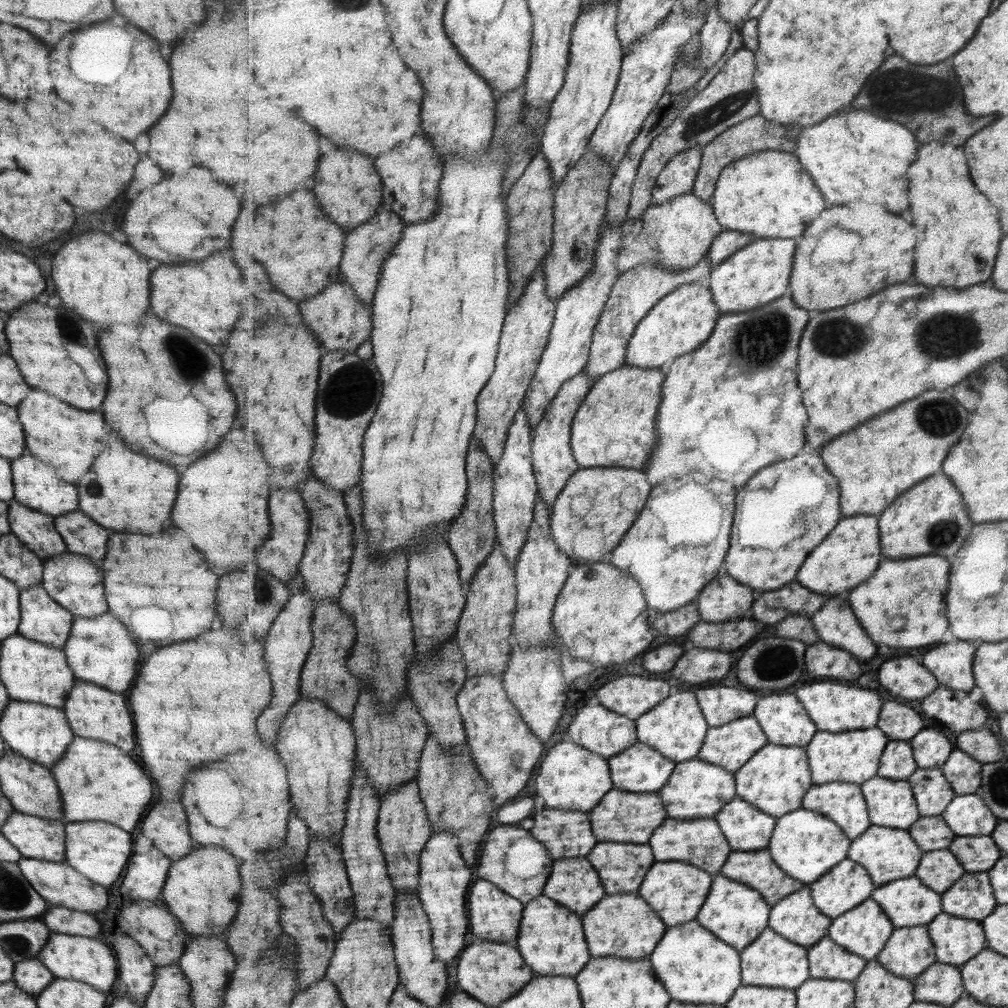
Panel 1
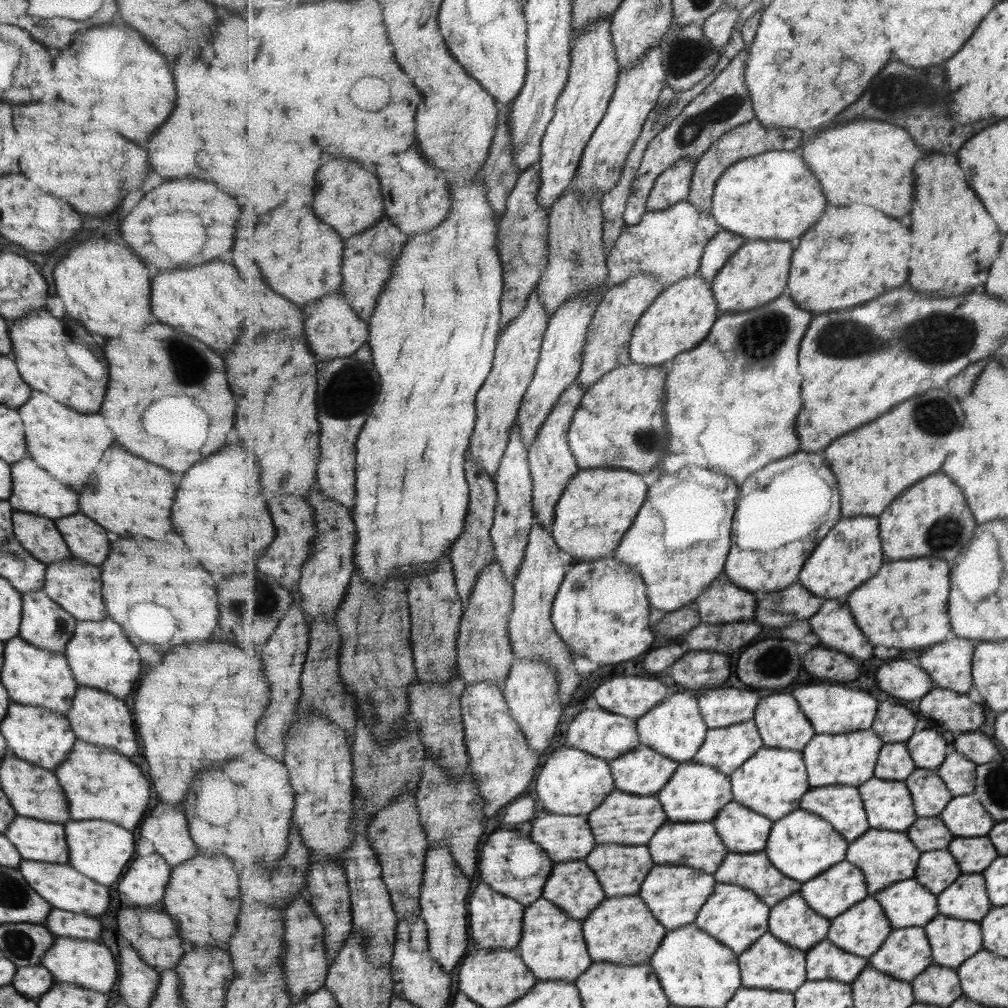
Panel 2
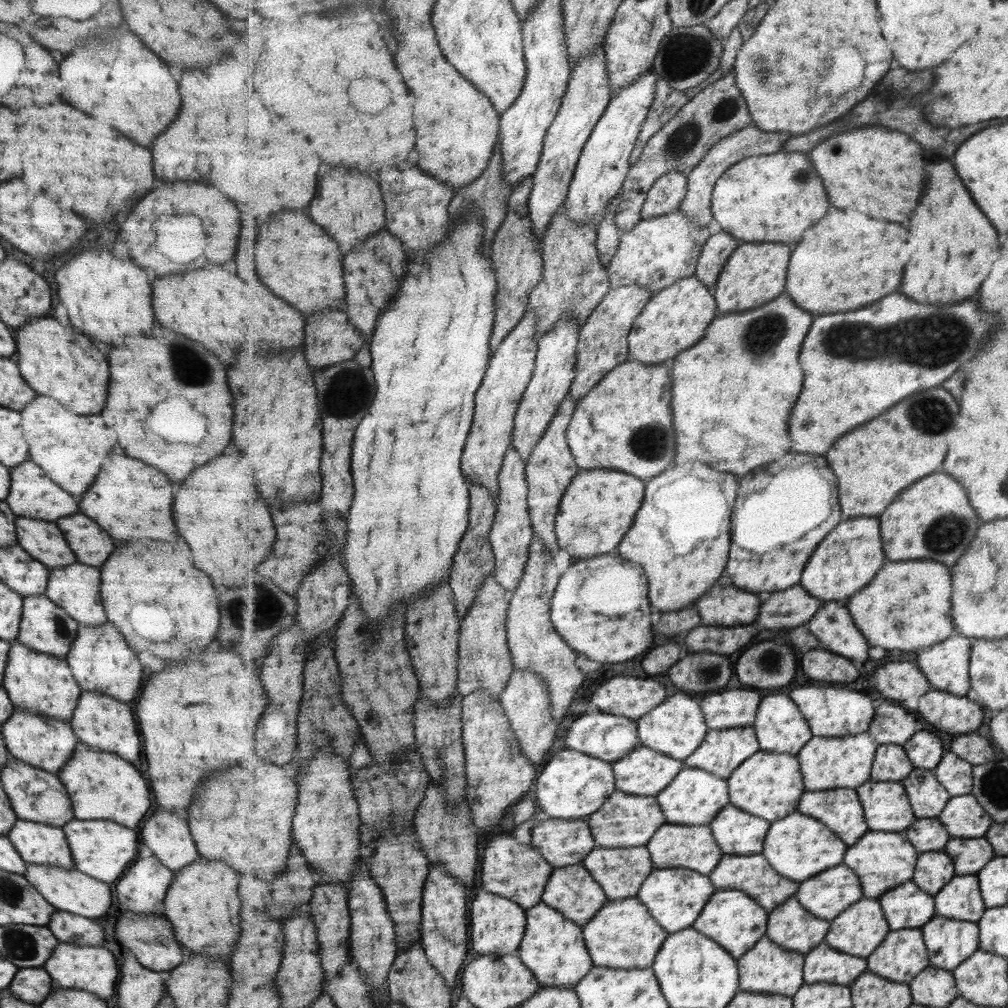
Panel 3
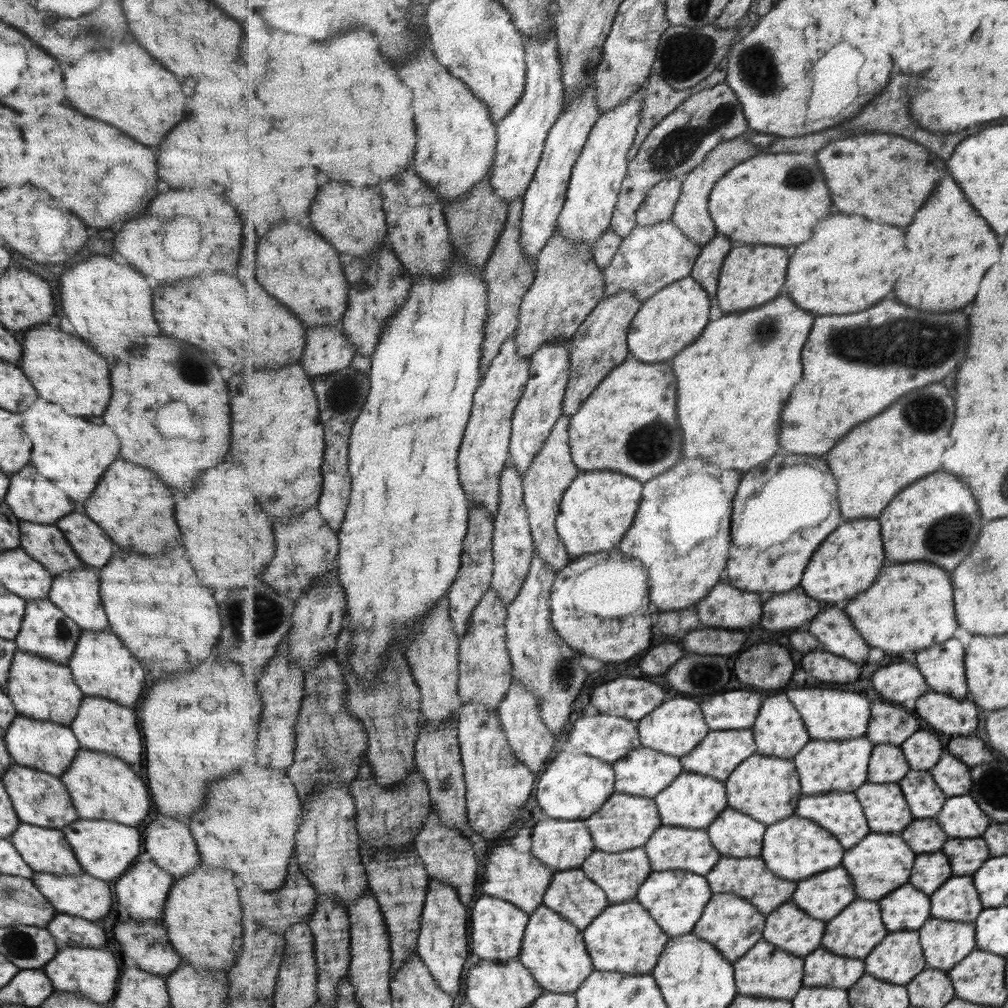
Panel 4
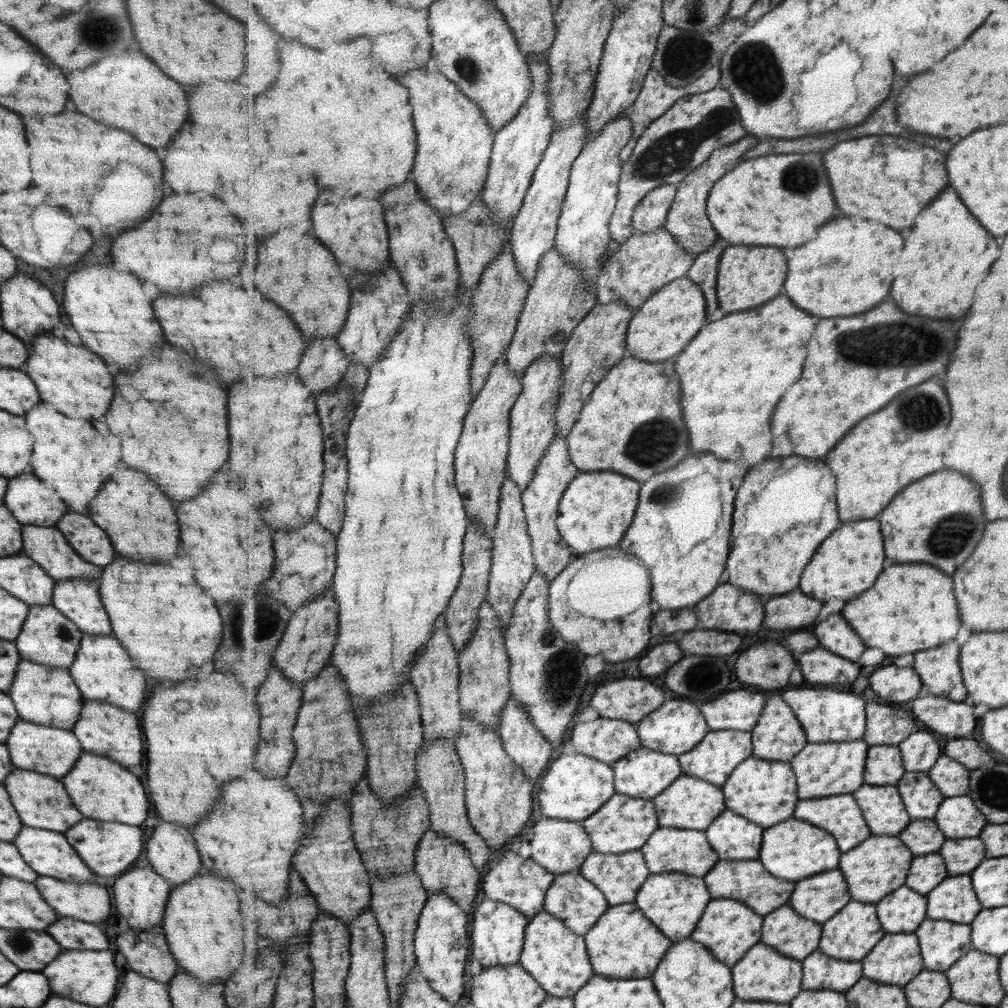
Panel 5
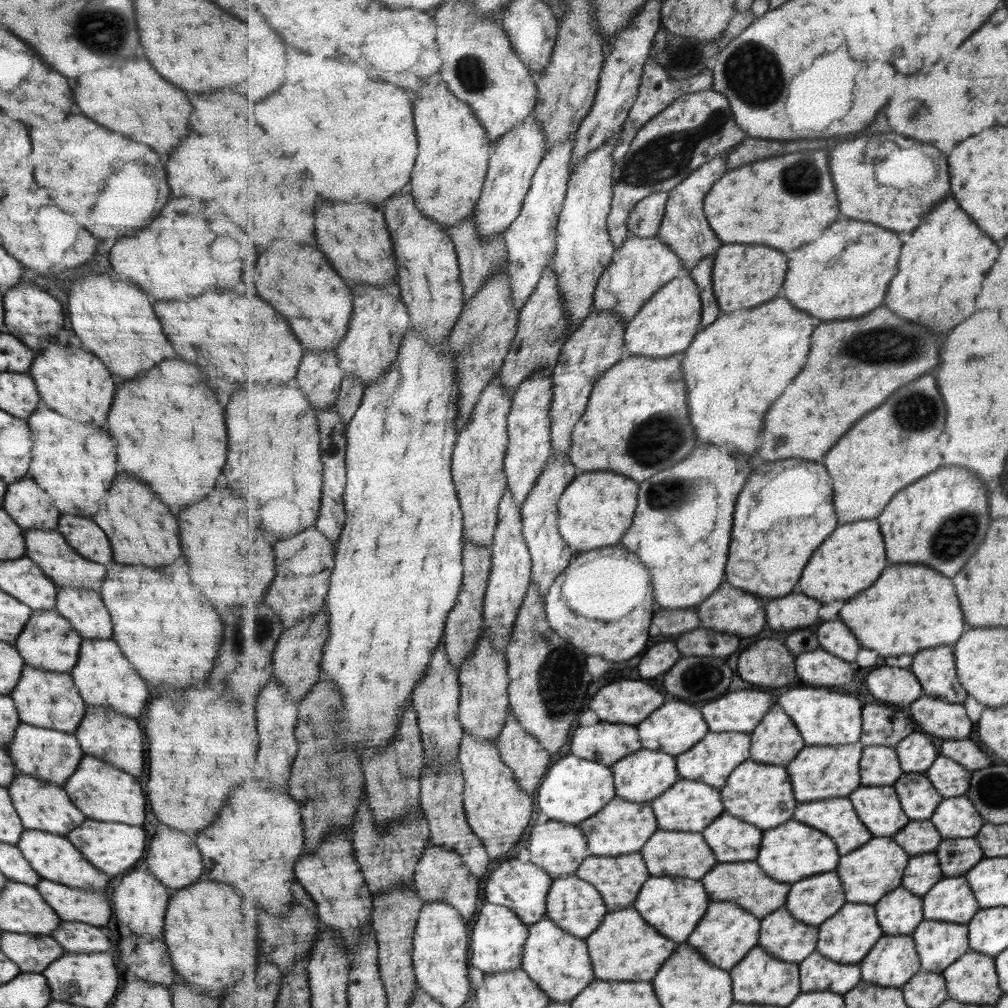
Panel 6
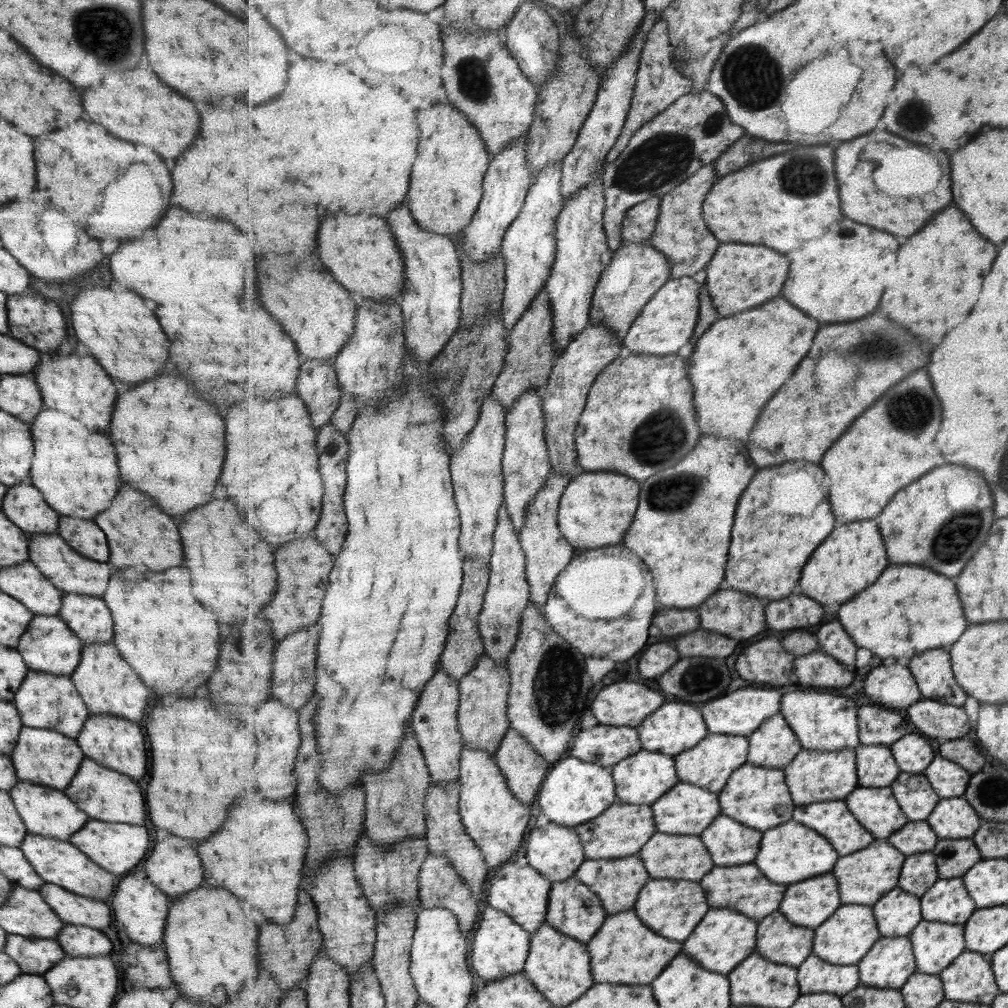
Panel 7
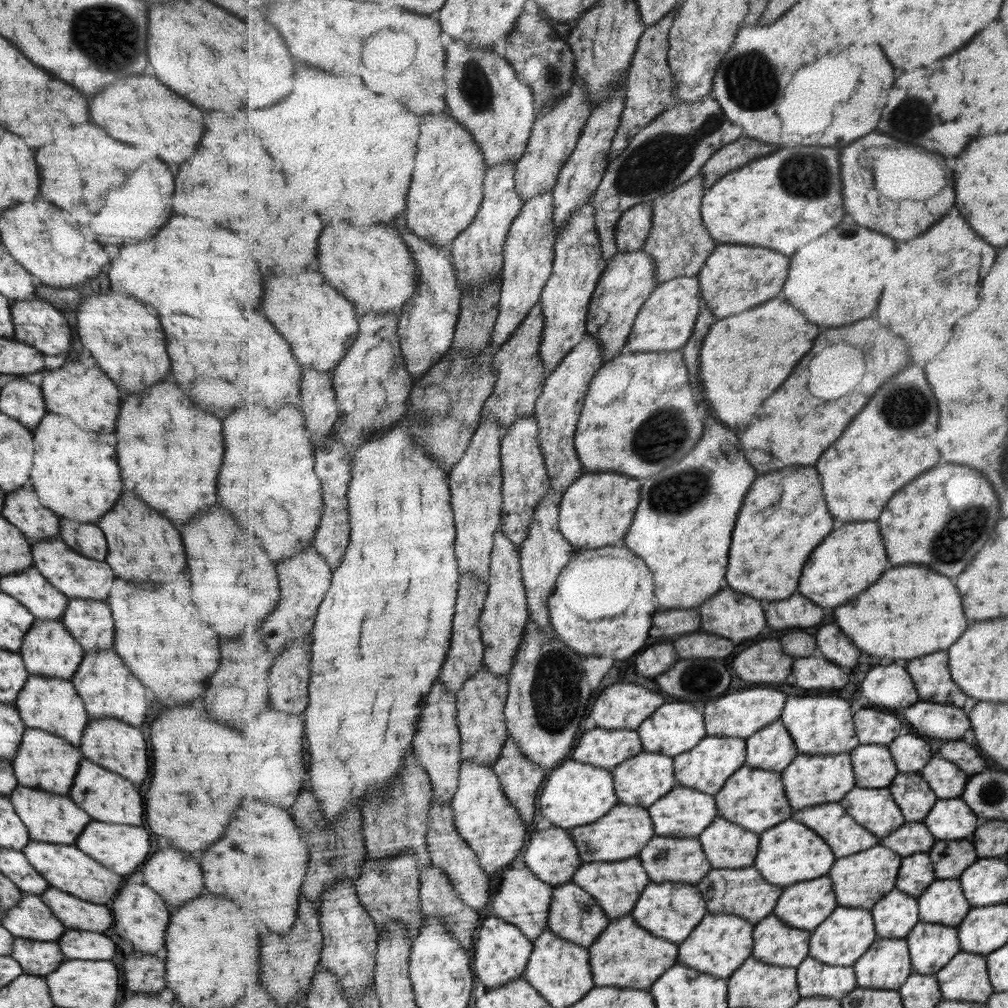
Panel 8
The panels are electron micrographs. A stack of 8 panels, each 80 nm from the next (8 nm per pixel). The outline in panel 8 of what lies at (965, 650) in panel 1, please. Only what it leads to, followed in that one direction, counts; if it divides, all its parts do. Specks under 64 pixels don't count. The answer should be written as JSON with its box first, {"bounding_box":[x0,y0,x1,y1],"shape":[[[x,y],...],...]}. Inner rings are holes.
{"bounding_box":[906,652,967,708],"shape":[[[935,652],[931,656],[922,656],[906,664],[921,700],[949,704],[963,708],[967,694],[954,681],[950,671],[949,654]]]}

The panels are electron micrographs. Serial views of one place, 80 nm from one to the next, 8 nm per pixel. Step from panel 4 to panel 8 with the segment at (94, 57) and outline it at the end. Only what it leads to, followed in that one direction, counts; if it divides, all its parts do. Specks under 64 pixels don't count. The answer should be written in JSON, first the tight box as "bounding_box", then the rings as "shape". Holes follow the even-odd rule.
{"bounding_box":[89,74,203,164],"shape":[[[143,74],[141,76],[131,76],[127,80],[119,80],[115,84],[107,86],[89,104],[89,116],[113,140],[119,140],[119,142],[131,144],[131,146],[147,148],[151,154],[155,154],[165,164],[181,164],[181,162],[189,160],[195,154],[197,144],[203,136],[203,116],[201,116],[201,112],[197,108],[193,108],[189,102],[185,102],[183,98],[177,98],[171,90],[167,90],[163,84],[159,84],[153,76],[143,76]]]}

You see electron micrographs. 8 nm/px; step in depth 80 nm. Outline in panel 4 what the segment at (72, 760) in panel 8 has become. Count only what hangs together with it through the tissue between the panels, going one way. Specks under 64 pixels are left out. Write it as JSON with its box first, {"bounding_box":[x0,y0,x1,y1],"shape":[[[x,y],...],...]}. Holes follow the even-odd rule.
{"bounding_box":[3,716,79,778],"shape":[[[16,716],[11,721],[3,740],[13,763],[47,772],[55,778],[59,778],[69,768],[71,760],[75,758],[75,752],[79,750],[77,740],[69,728],[21,716]]]}

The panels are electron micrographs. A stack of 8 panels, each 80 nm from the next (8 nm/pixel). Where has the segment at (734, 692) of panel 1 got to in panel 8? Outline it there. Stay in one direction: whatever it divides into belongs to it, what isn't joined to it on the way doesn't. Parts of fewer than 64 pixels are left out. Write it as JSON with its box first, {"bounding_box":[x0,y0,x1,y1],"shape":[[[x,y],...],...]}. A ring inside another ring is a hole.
{"bounding_box":[702,688,787,739],"shape":[[[751,688],[751,690],[741,690],[729,696],[723,696],[719,700],[707,703],[702,707],[706,721],[706,731],[708,736],[731,737],[749,739],[756,732],[782,718],[786,708],[787,694],[769,690],[769,688]]]}

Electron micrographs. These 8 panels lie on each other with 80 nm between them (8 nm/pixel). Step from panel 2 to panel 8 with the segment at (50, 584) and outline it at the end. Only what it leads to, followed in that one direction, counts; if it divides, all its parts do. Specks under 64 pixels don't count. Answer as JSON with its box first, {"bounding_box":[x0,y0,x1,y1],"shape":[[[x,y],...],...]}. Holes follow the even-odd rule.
{"bounding_box":[59,598,114,649],"shape":[[[69,598],[59,621],[81,649],[112,649],[114,626],[107,604],[99,600]]]}

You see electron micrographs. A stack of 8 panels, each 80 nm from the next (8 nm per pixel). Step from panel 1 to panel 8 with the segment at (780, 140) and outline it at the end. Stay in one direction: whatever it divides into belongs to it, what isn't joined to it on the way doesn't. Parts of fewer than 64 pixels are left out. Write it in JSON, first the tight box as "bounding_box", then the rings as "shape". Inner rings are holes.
{"bounding_box":[644,174,715,282],"shape":[[[699,174],[695,178],[689,180],[682,186],[677,187],[673,192],[665,193],[653,201],[654,208],[654,227],[651,229],[649,238],[644,244],[644,251],[648,252],[656,262],[656,270],[658,270],[658,282],[667,282],[674,278],[682,276],[698,276],[703,268],[703,264],[707,262],[707,258],[713,254],[715,250],[715,240],[713,236],[707,232],[702,217],[702,200],[706,195],[707,188],[704,185],[704,174]]]}

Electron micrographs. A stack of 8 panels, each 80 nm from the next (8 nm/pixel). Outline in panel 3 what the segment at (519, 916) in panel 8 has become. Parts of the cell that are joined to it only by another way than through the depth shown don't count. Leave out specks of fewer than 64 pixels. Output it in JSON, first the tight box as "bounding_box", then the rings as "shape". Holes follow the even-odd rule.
{"bounding_box":[482,833,554,910],"shape":[[[505,833],[493,837],[484,850],[482,884],[485,891],[507,897],[530,910],[542,901],[553,871],[554,866],[531,843],[521,846],[511,834]]]}

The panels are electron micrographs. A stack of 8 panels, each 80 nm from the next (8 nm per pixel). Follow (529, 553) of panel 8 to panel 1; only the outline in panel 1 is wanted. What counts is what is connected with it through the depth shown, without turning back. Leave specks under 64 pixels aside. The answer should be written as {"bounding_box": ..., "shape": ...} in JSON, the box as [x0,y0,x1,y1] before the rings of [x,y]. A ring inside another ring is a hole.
{"bounding_box":[533,370,600,513],"shape":[[[585,370],[583,373],[579,373],[578,376],[575,376],[574,379],[569,380],[565,385],[561,387],[561,390],[559,391],[559,395],[555,397],[552,404],[547,409],[546,415],[543,417],[543,420],[538,424],[537,431],[534,433],[534,448],[533,448],[534,449],[534,473],[536,474],[538,479],[538,489],[539,489],[538,496],[540,496],[541,499],[543,499],[543,501],[547,502],[547,505],[549,505],[549,509],[551,509],[551,513],[552,513],[553,505],[555,505],[555,501],[558,500],[559,494],[561,494],[561,492],[563,492],[563,488],[567,486],[567,482],[569,482],[569,478],[571,478],[571,474],[575,474],[575,472],[579,470],[579,464],[575,462],[576,458],[574,455],[574,449],[572,448],[572,444],[571,444],[572,430],[573,430],[572,424],[574,423],[575,415],[578,414],[579,407],[582,406],[582,402],[586,400],[586,397],[590,395],[591,387],[593,387],[598,382],[599,379],[600,379],[599,377],[589,376],[589,374],[587,374],[587,370]]]}

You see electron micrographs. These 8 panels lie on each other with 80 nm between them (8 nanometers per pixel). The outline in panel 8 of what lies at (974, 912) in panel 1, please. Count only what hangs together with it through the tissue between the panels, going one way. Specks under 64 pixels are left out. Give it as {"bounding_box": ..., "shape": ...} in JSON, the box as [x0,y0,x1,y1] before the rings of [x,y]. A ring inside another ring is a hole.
{"bounding_box":[918,879,973,927],"shape":[[[937,879],[918,897],[922,922],[958,927],[973,910],[959,879]]]}

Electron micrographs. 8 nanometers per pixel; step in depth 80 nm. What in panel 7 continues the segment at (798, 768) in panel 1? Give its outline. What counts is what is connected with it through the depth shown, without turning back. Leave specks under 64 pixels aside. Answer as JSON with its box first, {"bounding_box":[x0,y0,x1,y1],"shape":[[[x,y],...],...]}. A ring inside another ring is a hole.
{"bounding_box":[718,762,795,830],"shape":[[[747,762],[739,767],[727,781],[726,787],[718,793],[722,805],[722,814],[739,820],[741,824],[751,824],[751,828],[769,830],[779,824],[785,824],[793,818],[795,804],[791,798],[790,785],[787,784],[784,769],[767,768]]]}

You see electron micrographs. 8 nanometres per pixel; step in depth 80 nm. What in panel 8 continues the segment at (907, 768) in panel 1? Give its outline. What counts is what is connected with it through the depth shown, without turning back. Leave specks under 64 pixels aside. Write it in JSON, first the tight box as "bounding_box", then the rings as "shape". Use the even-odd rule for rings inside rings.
{"bounding_box":[850,744,900,788],"shape":[[[862,744],[850,752],[861,788],[887,788],[900,773],[887,745]]]}

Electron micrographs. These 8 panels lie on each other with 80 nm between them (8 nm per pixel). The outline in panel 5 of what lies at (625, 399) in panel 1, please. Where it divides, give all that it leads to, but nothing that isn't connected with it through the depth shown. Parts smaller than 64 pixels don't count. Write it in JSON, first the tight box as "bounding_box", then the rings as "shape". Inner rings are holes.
{"bounding_box":[566,356,689,482],"shape":[[[625,356],[615,365],[606,379],[595,388],[591,399],[583,407],[581,418],[566,438],[571,450],[571,460],[577,468],[583,468],[587,472],[623,472],[625,476],[631,476],[639,482],[647,482],[653,474],[665,472],[685,459],[689,454],[689,430],[681,412],[683,392],[681,380],[673,370],[674,365],[672,360],[652,363],[633,356]]]}

